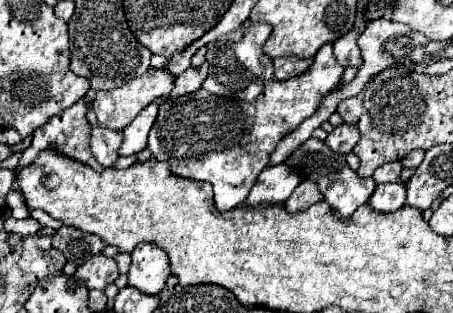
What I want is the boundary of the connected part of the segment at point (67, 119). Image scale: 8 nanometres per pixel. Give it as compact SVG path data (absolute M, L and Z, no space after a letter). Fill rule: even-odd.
M78 100L78 102L76 102L74 106L70 106L68 110L62 110L62 114L50 118L50 122L46 122L46 126L40 126L40 128L34 132L32 144L24 150L24 154L22 154L20 164L16 166L16 170L22 168L22 166L28 166L28 164L38 156L38 152L44 150L46 146L54 146L58 152L62 152L62 154L66 154L66 156L82 162L82 164L92 166L96 172L102 172L104 166L98 166L96 158L94 158L92 152L90 152L90 130L92 130L92 126L90 126L88 120L86 120L86 108L88 108L86 102L84 102L84 100Z

